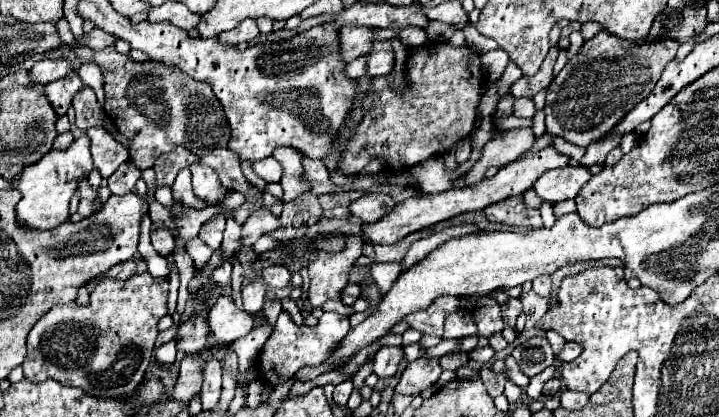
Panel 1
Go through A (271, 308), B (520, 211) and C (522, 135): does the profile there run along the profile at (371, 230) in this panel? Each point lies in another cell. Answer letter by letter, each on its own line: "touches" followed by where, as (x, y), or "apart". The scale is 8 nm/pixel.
A: apart
B: touches (502, 200)
C: touches (469, 185)

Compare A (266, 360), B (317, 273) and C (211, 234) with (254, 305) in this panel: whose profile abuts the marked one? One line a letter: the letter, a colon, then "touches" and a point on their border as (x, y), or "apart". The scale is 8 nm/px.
A: apart
B: apart
C: apart

